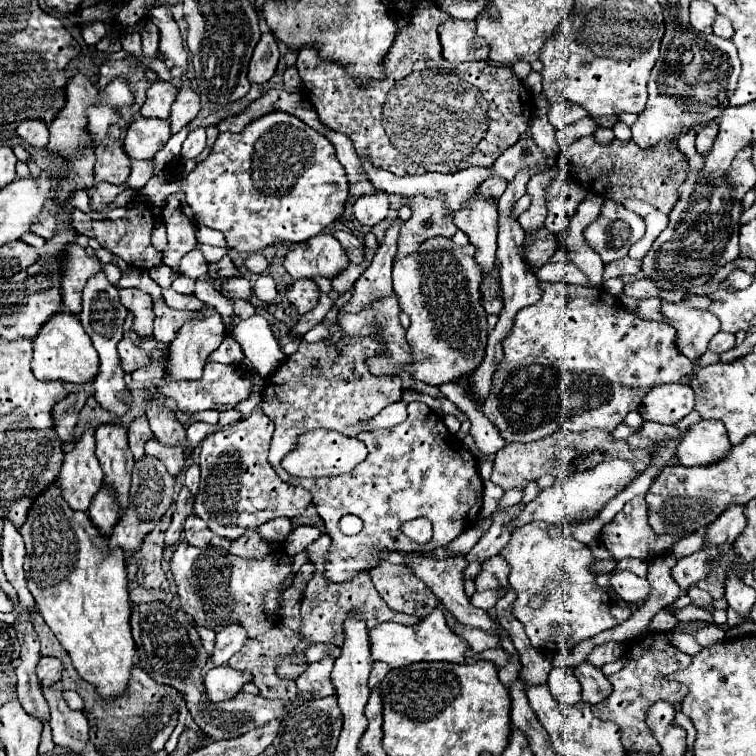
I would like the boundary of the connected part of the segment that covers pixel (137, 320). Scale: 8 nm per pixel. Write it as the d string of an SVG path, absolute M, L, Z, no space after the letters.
M119 289L119 299L123 307L133 313L133 333L139 337L153 337L153 303L147 293L141 289Z

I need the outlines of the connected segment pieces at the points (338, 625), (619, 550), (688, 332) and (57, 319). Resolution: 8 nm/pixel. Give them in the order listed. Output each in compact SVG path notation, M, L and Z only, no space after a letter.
M323 533L317 541L313 541L307 547L307 555L309 555L309 561L315 565L315 573L313 573L313 579L307 583L307 589L305 589L303 599L301 599L301 627L299 627L299 635L301 635L303 643L299 643L295 647L295 651L293 651L295 657L287 655L287 657L279 659L277 675L281 675L283 679L297 679L305 671L305 667L309 665L309 661L305 657L305 649L309 645L335 643L337 647L341 647L343 637L345 637L343 635L343 621L349 619L349 615L363 615L363 619L367 623L367 629L373 629L373 627L377 627L377 623L385 623L385 621L395 621L395 623L401 623L401 625L415 625L415 623L421 621L415 615L405 615L405 613L391 611L387 607L387 603L381 599L381 595L375 591L369 571L361 571L349 583L329 583L323 577L325 551L329 549L329 543L331 543L331 537L327 533Z
M635 497L629 503L625 503L625 507L613 517L613 521L603 527L599 539L613 553L613 557L617 561L621 561L623 557L639 557L643 561L651 561L655 557L665 555L671 549L671 545L679 541L679 537L655 535L653 533L653 529L647 523L647 503L645 503L643 497Z
M663 301L661 303L661 315L665 315L667 325L673 325L673 329L677 333L675 345L677 345L679 353L685 355L691 361L697 361L707 351L707 345L709 345L711 337L715 333L719 333L719 319L713 313L691 309L685 303L667 303L667 301Z
M61 311L53 315L39 331L39 335L33 339L33 361L31 361L33 373L39 381L67 381L75 385L85 385L97 377L99 371L99 357L97 351L81 327L79 319L69 313Z

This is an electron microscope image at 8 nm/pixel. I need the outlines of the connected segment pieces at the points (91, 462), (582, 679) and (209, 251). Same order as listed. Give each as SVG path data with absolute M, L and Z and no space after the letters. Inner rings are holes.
M89 429L81 439L77 439L73 451L65 453L59 485L63 499L73 511L87 511L93 495L103 485L103 471L95 457L95 437Z
M581 663L575 667L575 677L581 683L581 699L589 705L601 703L611 693L611 683L601 673L601 669L593 667L591 663Z
M199 245L203 249L203 255L209 263L217 263L227 255L227 247L211 247L211 245Z

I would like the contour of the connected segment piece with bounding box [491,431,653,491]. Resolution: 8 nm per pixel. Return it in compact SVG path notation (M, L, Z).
M557 431L547 439L531 441L531 443L507 443L503 449L497 451L493 461L491 481L499 485L503 491L509 489L525 489L531 481L537 481L541 475L551 473L557 479L569 479L577 471L589 471L589 467L597 467L603 459L625 459L635 463L635 471L643 473L651 465L651 451L631 447L625 439L615 439L607 431L585 431L585 433L571 433L571 431Z

